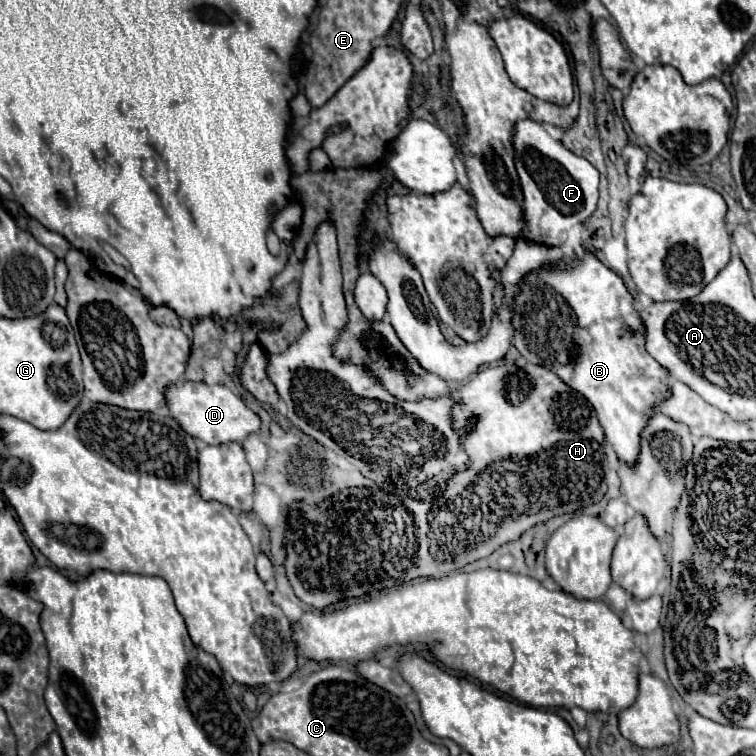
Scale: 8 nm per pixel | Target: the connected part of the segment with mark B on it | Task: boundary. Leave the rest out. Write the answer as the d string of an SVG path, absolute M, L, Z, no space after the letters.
M585 251L581 257L573 255L571 257L571 267L569 269L559 269L555 265L543 265L531 273L527 273L523 277L523 281L519 283L519 293L513 297L511 301L511 311L513 311L513 345L519 349L519 353L529 361L529 363L535 363L535 365L543 365L547 369L551 369L553 373L557 373L571 389L575 389L577 393L581 393L591 405L593 409L597 411L597 417L599 417L599 423L603 427L604 441L603 447L605 449L605 455L608 460L625 461L625 463L635 463L637 459L637 453L639 453L639 437L641 437L641 431L643 427L647 425L647 419L649 415L655 413L655 403L661 399L661 395L667 393L667 371L645 351L645 327L637 315L637 309L633 305L633 297L629 295L629 291L625 289L623 281L613 273L609 271L593 253Z

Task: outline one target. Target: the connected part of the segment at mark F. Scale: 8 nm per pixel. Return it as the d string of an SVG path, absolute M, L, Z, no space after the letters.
M521 119L515 123L513 149L515 169L523 191L521 221L525 227L519 237L539 245L557 247L565 243L573 225L585 221L595 211L599 173L587 159L571 153L559 141L551 139L549 133L533 119Z

